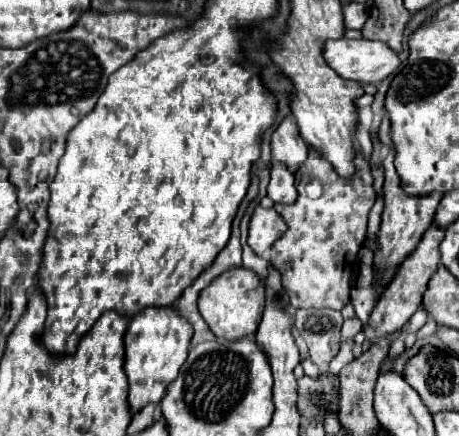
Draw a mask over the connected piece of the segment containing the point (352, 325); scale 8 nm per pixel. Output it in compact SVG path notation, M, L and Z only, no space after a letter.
M355 317L355 319L347 319L345 323L343 323L343 327L341 327L341 339L343 341L347 341L347 339L353 339L359 331L361 331L361 327L363 327L363 323Z

